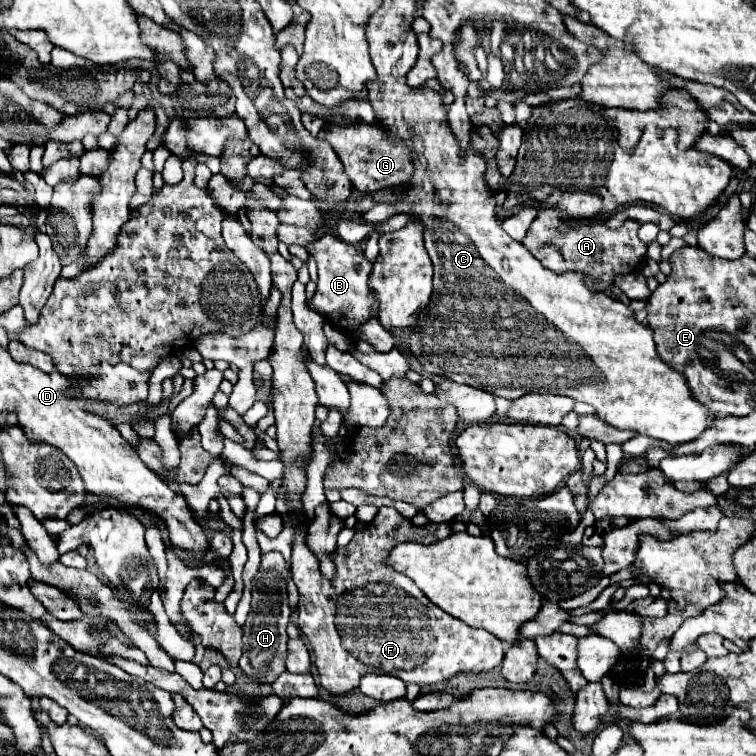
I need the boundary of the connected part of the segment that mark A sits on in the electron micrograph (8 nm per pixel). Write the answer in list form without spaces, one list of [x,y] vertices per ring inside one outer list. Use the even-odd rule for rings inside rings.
[[[542,213],[544,217],[536,217],[534,223],[530,225],[524,245],[526,249],[550,271],[554,273],[564,273],[564,271],[576,271],[588,275],[588,285],[596,291],[608,289],[612,283],[614,275],[622,273],[632,273],[636,271],[648,251],[648,245],[640,241],[638,229],[640,223],[634,219],[628,219],[620,229],[608,229],[602,223],[580,223],[576,227],[568,227],[562,231],[560,227],[552,227],[550,213]],[[618,237],[618,239],[616,239]]]

